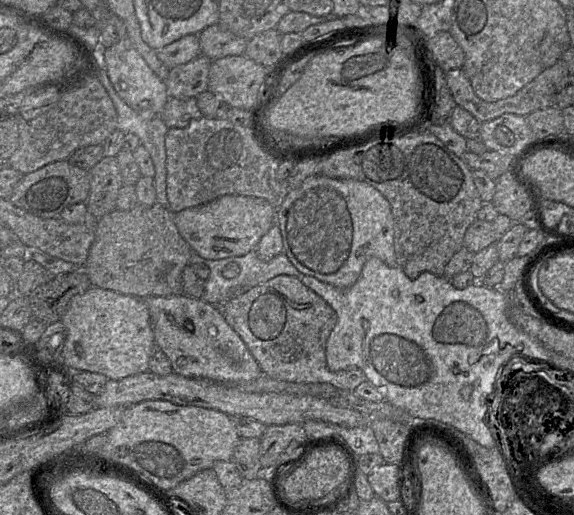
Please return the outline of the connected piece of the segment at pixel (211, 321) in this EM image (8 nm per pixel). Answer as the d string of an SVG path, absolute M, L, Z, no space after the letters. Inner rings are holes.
M185 294L144 298L150 313L156 346L169 358L173 372L237 385L258 378L262 371L250 350L225 320L220 306Z

